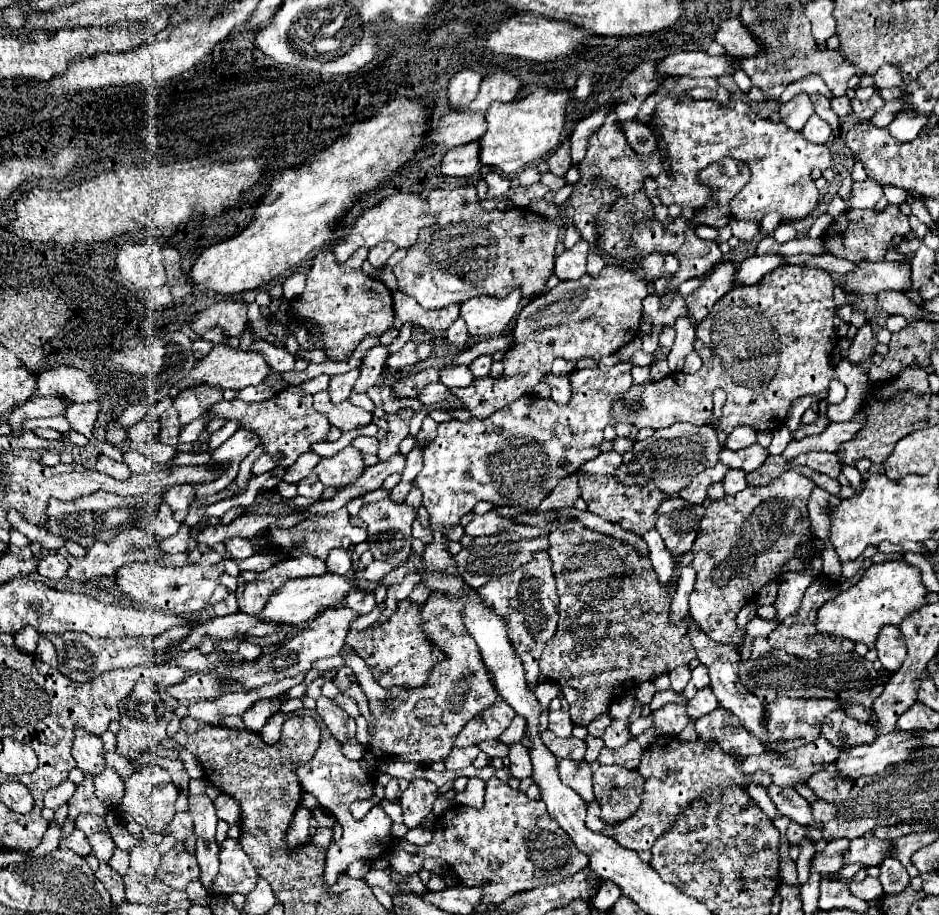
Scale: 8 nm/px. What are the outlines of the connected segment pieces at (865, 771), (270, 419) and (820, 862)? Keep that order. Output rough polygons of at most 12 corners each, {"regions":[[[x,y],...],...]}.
{"regions":[[[908,731],[852,747],[840,777],[872,777],[902,763],[920,741]],[[288,385],[244,403],[220,401],[208,413],[258,433],[276,465],[294,465],[326,441],[328,419],[312,395]],[[830,841],[814,853],[810,869],[822,877],[840,871],[848,841]]]}

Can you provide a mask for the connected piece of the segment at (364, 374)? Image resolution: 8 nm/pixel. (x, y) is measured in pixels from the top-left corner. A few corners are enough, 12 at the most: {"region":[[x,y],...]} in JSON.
{"region":[[376,345],[360,365],[356,393],[374,387],[382,373],[388,347]]}

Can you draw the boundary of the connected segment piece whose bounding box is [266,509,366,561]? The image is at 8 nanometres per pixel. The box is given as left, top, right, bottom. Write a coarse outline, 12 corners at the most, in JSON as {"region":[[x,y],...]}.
{"region":[[348,511],[312,515],[292,529],[270,527],[274,547],[298,547],[326,561],[344,537],[356,545],[366,531]]}

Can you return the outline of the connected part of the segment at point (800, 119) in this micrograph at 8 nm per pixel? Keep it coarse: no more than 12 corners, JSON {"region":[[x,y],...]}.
{"region":[[808,95],[782,103],[780,121],[802,131],[814,113]]}

